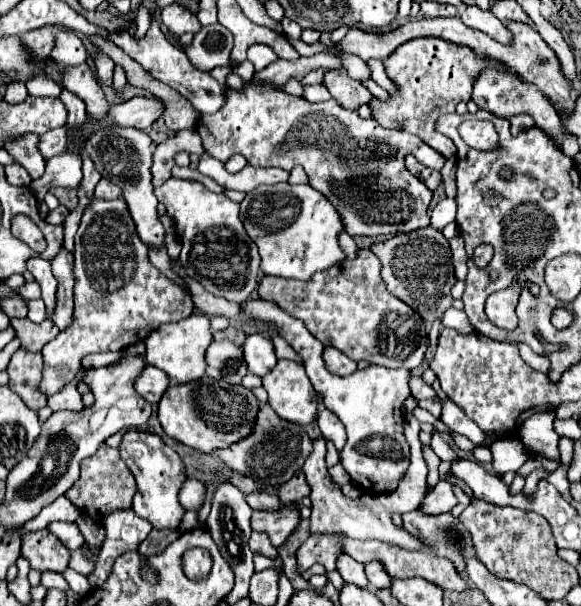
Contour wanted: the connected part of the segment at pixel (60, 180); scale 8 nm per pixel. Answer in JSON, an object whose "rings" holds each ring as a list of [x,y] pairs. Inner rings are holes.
{"rings":[[[59,154],[59,156],[53,156],[47,160],[47,168],[45,168],[45,174],[37,180],[37,182],[31,182],[31,190],[35,192],[35,196],[39,200],[43,200],[43,196],[49,192],[49,188],[53,186],[65,186],[65,188],[77,188],[77,182],[81,182],[83,174],[81,174],[81,154]]]}

